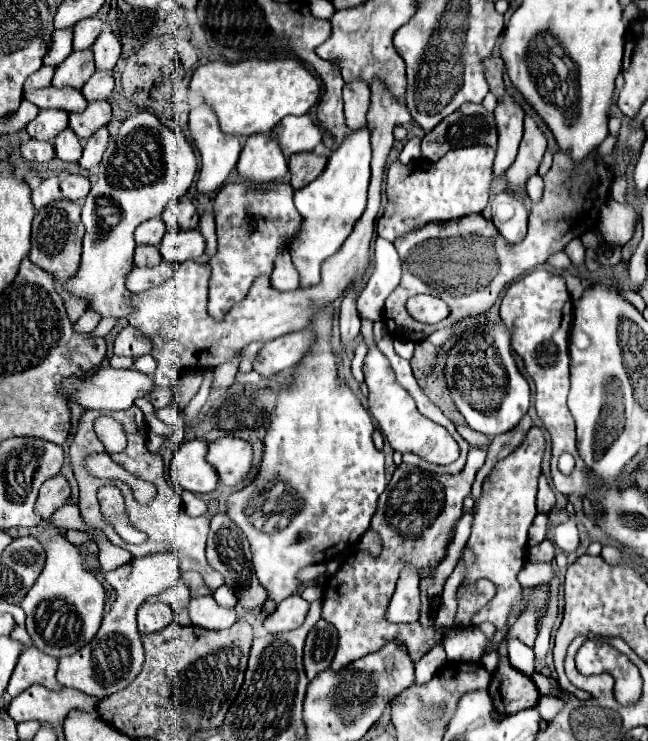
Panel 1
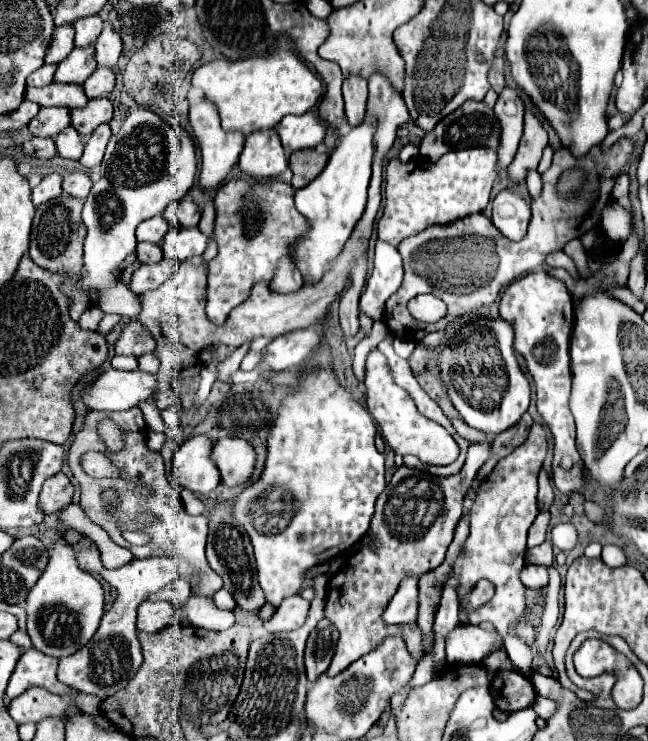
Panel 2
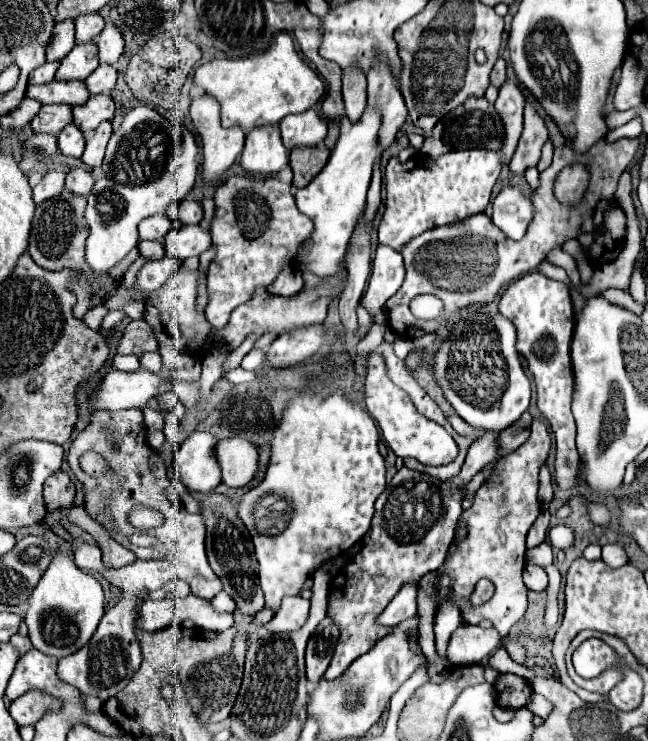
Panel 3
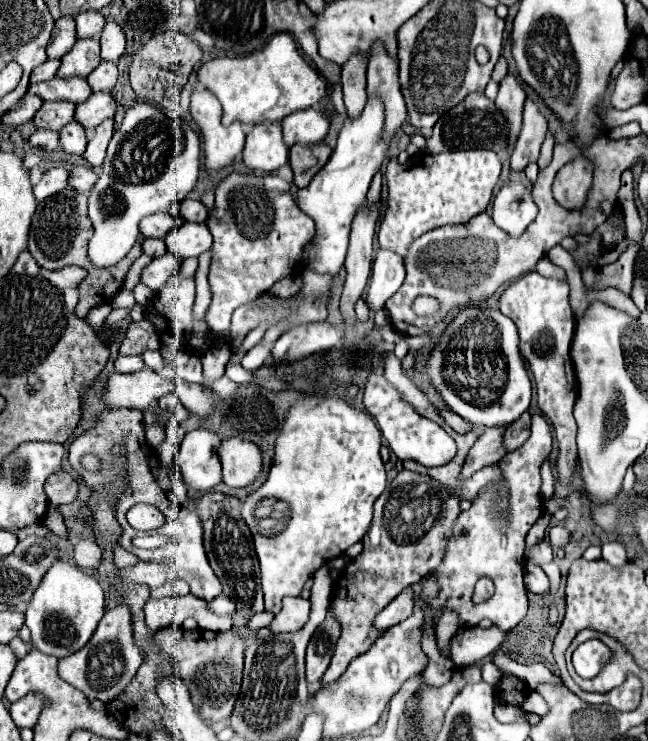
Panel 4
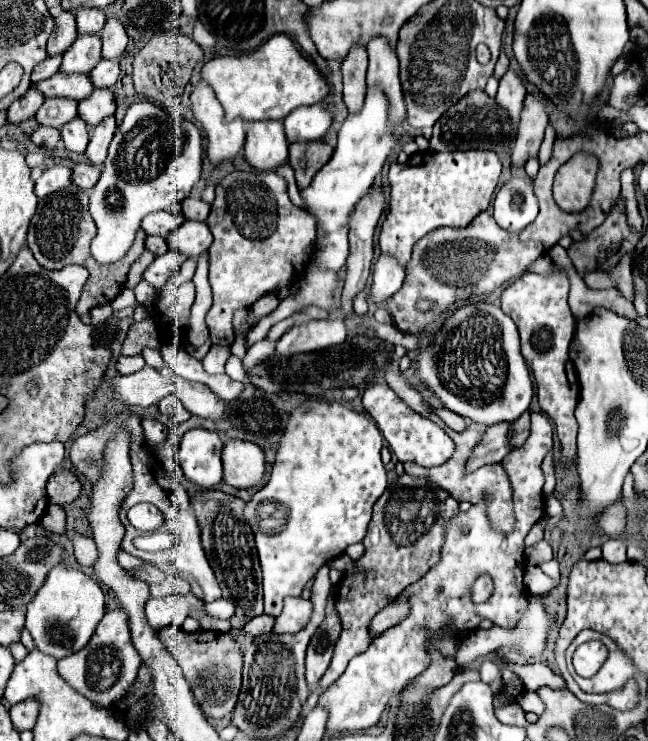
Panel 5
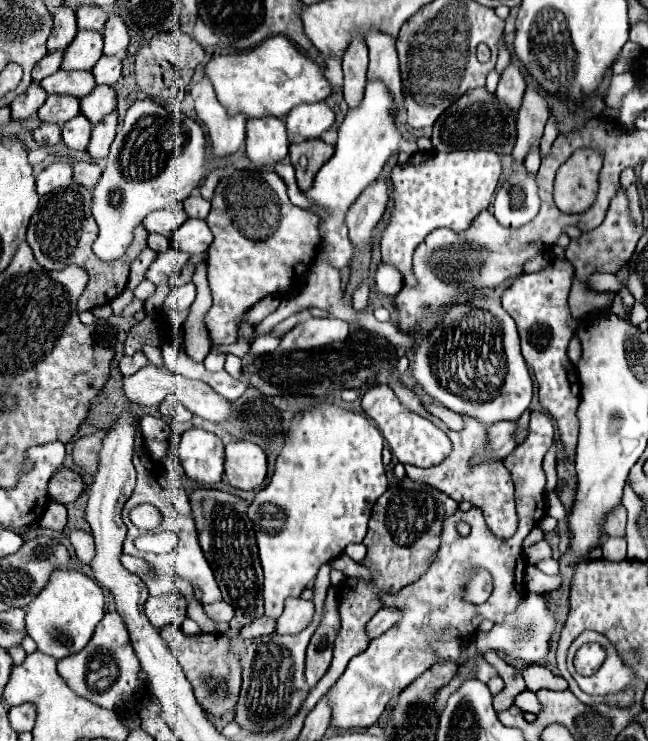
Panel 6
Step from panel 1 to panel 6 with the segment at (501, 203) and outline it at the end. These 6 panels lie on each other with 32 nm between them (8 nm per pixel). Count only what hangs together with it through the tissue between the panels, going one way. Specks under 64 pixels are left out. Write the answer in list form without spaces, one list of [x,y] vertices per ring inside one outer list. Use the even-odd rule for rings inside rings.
[[[524,170],[512,172],[512,176],[500,186],[494,200],[494,216],[506,228],[520,228],[534,220],[540,208],[536,176]]]

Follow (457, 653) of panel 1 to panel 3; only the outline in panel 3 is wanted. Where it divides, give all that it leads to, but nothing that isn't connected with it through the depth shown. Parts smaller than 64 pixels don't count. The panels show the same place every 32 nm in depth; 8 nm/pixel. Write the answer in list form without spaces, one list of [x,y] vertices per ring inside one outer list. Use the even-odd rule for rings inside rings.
[[[460,624],[448,640],[446,658],[458,666],[480,664],[486,656],[490,656],[498,648],[498,642],[500,634],[496,632],[496,628],[484,630],[480,626]]]

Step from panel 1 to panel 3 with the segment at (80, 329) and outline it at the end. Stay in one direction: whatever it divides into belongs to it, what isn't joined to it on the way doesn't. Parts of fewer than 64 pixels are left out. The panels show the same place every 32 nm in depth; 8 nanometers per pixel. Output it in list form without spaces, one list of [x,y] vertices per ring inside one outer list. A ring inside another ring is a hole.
[[[94,306],[94,308],[90,308],[84,316],[82,316],[82,322],[88,326],[88,328],[92,328],[92,330],[98,330],[100,328],[100,322],[102,322],[102,318],[106,316],[106,308],[104,306]]]

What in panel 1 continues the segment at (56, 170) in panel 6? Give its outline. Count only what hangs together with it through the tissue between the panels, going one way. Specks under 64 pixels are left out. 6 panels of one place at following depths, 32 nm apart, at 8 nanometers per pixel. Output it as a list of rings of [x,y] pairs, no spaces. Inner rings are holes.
[[[52,174],[46,180],[42,180],[42,184],[36,190],[32,190],[32,204],[36,210],[40,210],[54,200],[60,200],[60,180]]]

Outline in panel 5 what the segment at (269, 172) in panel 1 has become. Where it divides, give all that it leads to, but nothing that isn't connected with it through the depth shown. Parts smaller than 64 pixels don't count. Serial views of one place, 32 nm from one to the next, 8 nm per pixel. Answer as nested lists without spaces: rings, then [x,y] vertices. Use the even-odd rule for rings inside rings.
[[[278,120],[252,122],[246,126],[246,162],[256,170],[274,170],[288,158],[284,126]]]

